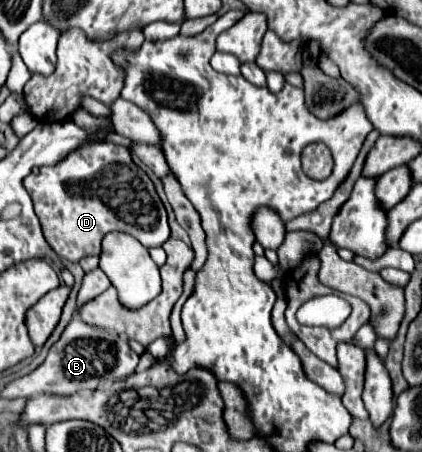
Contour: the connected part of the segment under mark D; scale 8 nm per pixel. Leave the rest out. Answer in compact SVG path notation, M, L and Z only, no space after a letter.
M91 142L69 154L69 158L61 160L55 166L41 166L39 174L29 174L23 180L25 190L29 192L35 214L39 216L43 236L49 246L61 256L71 262L79 262L85 256L99 256L101 254L101 240L107 232L119 230L135 236L145 248L161 246L169 238L169 224L167 212L161 198L155 192L153 182L149 176L131 160L131 152L123 146L113 142Z

